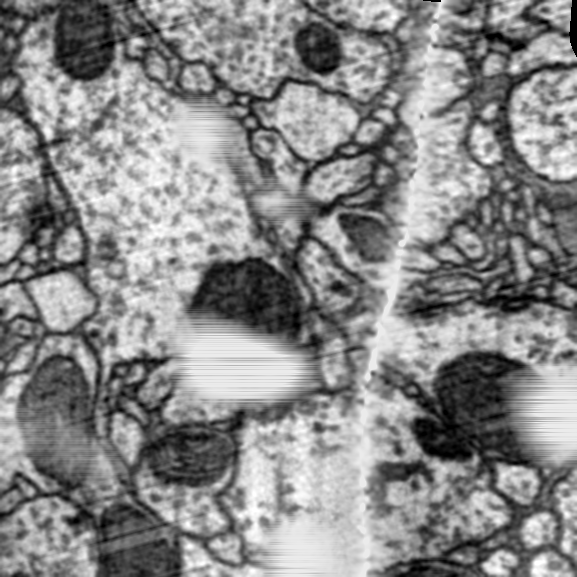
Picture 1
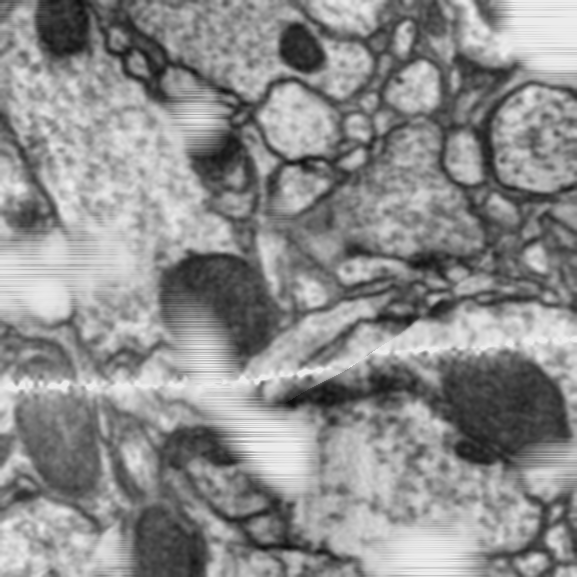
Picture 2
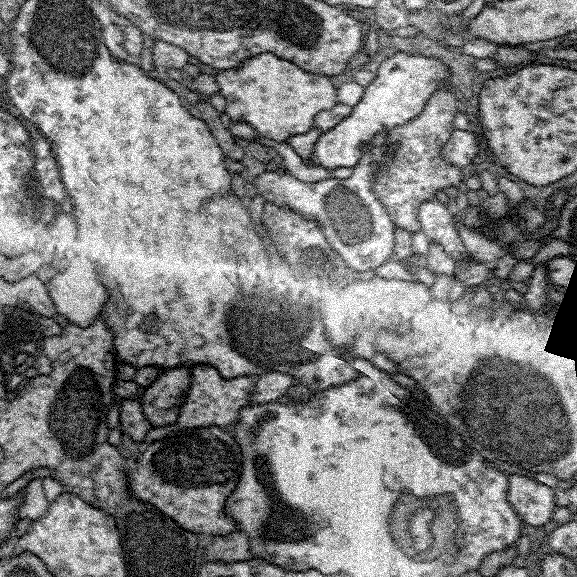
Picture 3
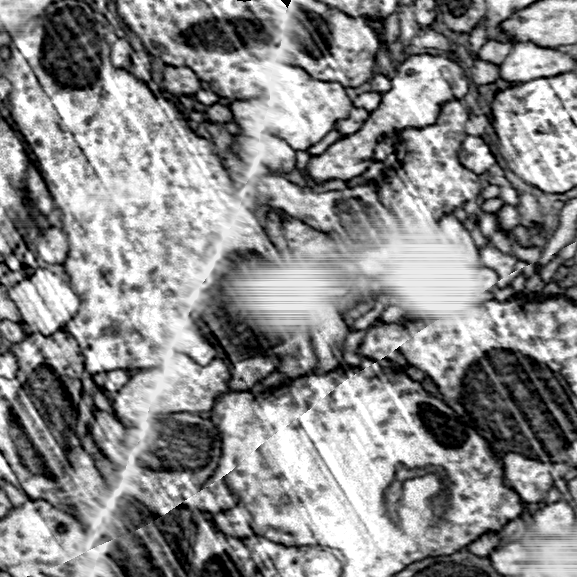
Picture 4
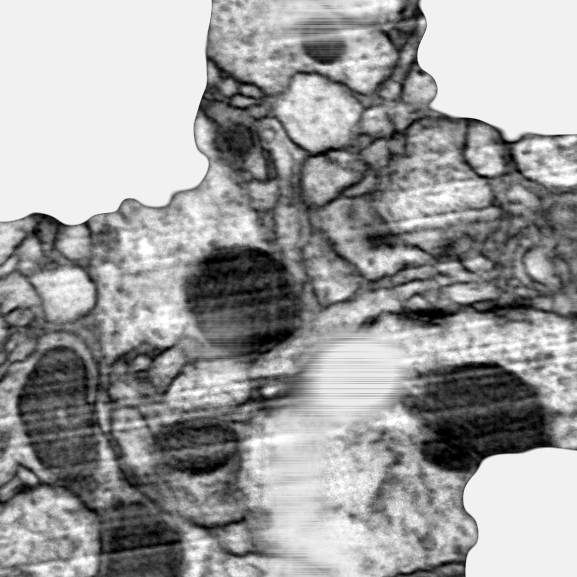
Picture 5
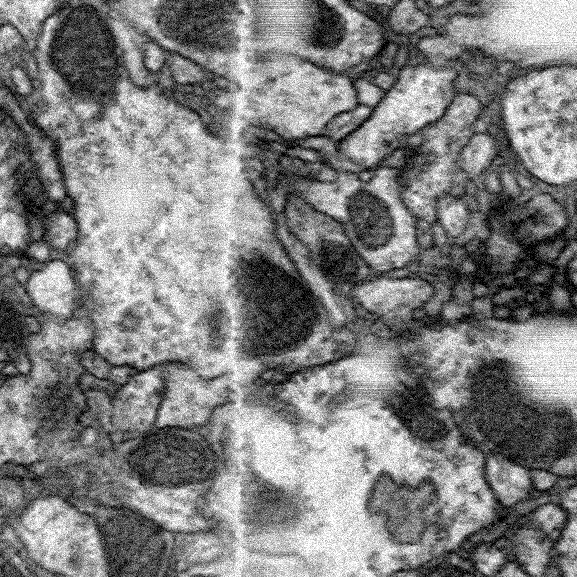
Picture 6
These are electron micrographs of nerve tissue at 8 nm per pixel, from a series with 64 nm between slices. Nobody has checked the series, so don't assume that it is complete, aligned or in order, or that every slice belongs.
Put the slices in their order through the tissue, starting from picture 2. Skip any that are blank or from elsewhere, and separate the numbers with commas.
2, 5, 1, 4, 3, 6

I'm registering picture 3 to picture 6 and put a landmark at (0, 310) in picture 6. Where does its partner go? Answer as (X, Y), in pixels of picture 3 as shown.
(21, 311)

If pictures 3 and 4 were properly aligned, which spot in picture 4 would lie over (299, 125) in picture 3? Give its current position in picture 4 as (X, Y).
(312, 133)

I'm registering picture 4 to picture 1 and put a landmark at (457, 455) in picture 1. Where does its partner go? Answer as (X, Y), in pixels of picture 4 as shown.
(471, 451)

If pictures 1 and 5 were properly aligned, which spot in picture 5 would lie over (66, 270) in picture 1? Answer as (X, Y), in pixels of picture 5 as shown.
(67, 260)

